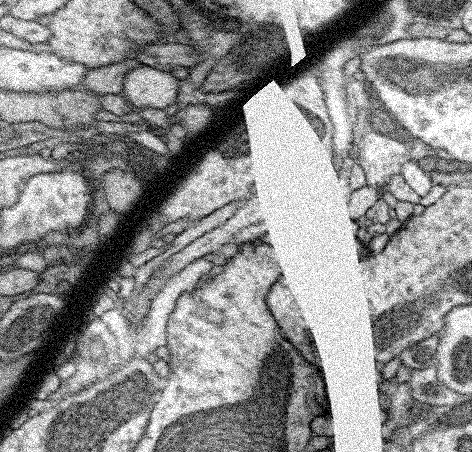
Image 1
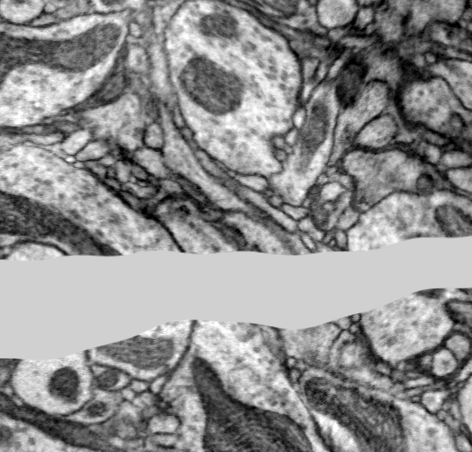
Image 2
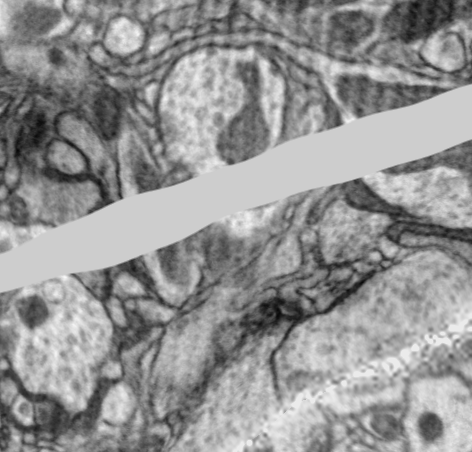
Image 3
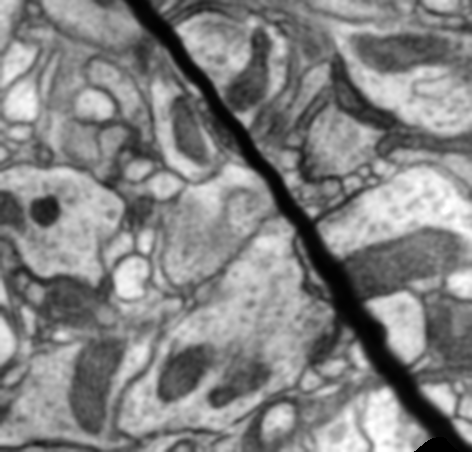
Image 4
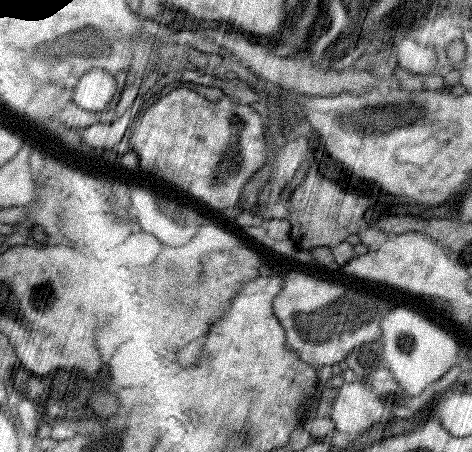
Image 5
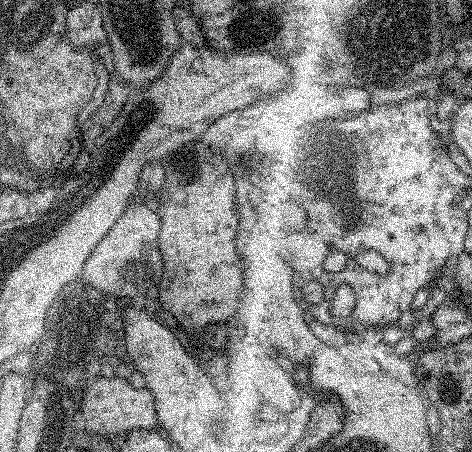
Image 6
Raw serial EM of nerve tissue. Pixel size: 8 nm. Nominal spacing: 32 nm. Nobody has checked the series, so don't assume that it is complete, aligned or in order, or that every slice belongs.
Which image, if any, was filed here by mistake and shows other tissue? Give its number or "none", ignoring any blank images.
6

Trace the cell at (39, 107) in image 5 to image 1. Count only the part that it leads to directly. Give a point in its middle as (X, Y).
(104, 81)

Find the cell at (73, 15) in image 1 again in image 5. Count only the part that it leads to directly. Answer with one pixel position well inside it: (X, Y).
(93, 28)

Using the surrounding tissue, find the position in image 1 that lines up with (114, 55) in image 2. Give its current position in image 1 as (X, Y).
(380, 90)

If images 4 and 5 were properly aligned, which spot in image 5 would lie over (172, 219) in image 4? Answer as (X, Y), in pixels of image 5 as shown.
(150, 285)

